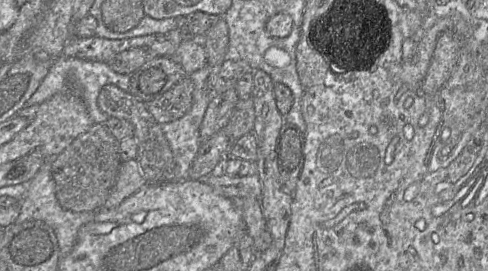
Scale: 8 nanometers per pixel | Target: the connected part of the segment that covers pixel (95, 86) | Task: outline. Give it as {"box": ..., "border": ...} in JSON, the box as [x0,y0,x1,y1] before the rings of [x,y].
{"box":[25,53,130,124],"border":[[[63,53],[53,62],[47,75],[25,106],[39,105],[57,93],[74,92],[84,102],[93,124],[102,124],[109,116],[100,110],[97,99],[101,89],[106,85],[115,85],[124,92],[130,91],[130,76],[113,71],[106,62],[88,61],[75,57],[67,57]]]}

